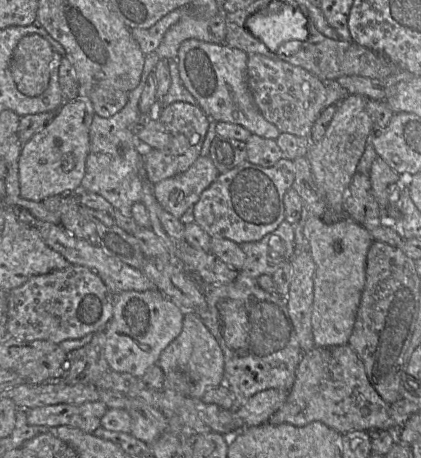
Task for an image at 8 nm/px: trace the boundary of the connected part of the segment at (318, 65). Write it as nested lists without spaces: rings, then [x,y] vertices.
[[[311,21],[309,36],[305,41],[289,41],[279,47],[278,58],[299,66],[314,74],[321,80],[335,81],[341,76],[362,76],[370,79],[386,80],[396,67],[389,63],[382,55],[367,49],[364,46],[350,40],[334,40],[324,36]]]

